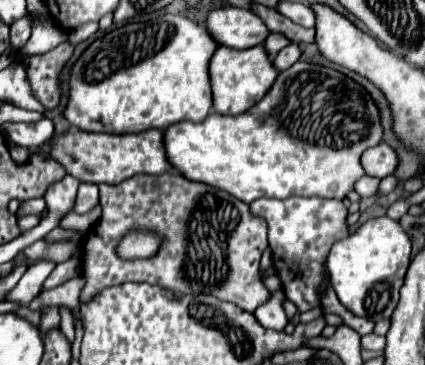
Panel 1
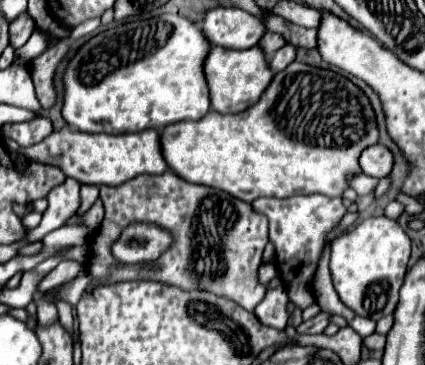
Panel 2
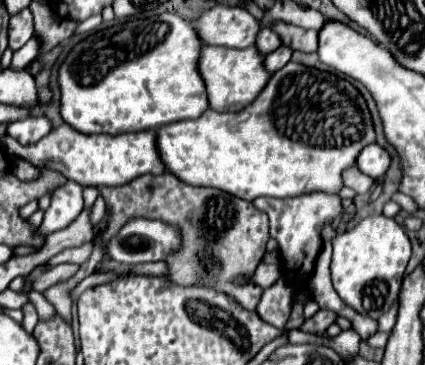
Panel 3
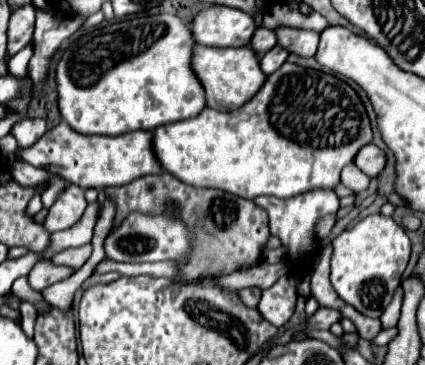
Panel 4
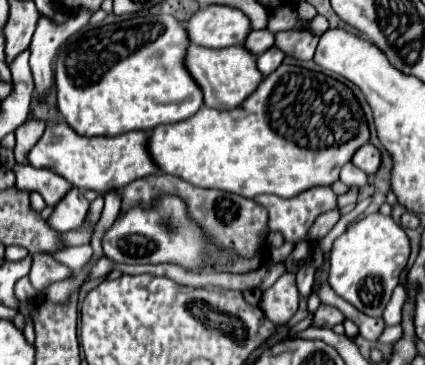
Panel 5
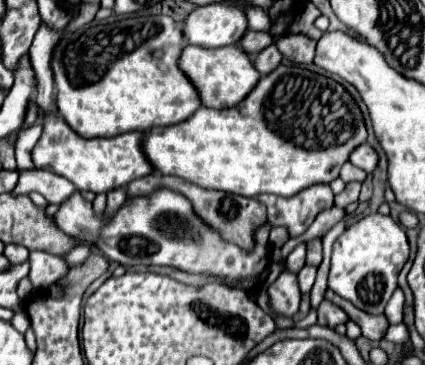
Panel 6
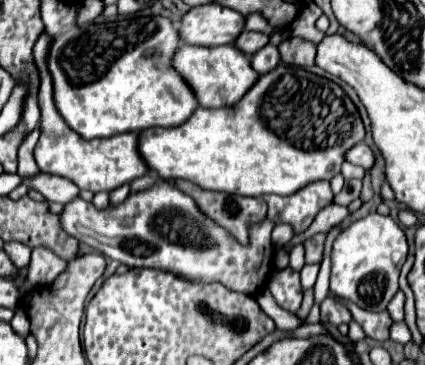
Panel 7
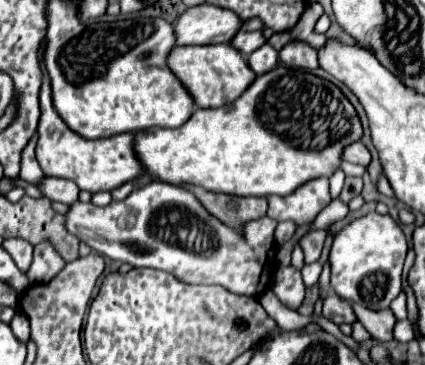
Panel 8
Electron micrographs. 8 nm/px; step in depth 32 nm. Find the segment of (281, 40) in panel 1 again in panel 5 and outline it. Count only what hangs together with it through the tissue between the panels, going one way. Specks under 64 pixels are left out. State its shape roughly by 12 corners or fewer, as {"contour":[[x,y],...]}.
{"contour":[[252,30],[244,46],[254,56],[274,46],[270,30]]}

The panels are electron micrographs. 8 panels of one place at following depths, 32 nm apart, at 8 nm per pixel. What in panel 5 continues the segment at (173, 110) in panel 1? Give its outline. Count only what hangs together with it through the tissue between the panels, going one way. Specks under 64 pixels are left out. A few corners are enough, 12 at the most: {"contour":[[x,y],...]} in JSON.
{"contour":[[168,14],[80,30],[56,94],[80,136],[194,116]]}

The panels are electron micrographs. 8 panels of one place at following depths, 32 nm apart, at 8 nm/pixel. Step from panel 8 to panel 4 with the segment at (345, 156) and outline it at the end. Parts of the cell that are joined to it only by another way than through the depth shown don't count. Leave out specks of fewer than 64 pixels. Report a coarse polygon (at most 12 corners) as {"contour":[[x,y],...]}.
{"contour":[[368,144],[356,154],[366,176],[376,178],[386,164],[378,146]]}

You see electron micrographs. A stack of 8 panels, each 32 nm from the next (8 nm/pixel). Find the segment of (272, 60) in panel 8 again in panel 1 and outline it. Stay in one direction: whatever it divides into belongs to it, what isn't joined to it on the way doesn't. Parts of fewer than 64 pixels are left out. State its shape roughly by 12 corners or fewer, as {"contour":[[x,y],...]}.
{"contour":[[296,44],[282,48],[276,58],[276,70],[286,70],[300,58]]}

